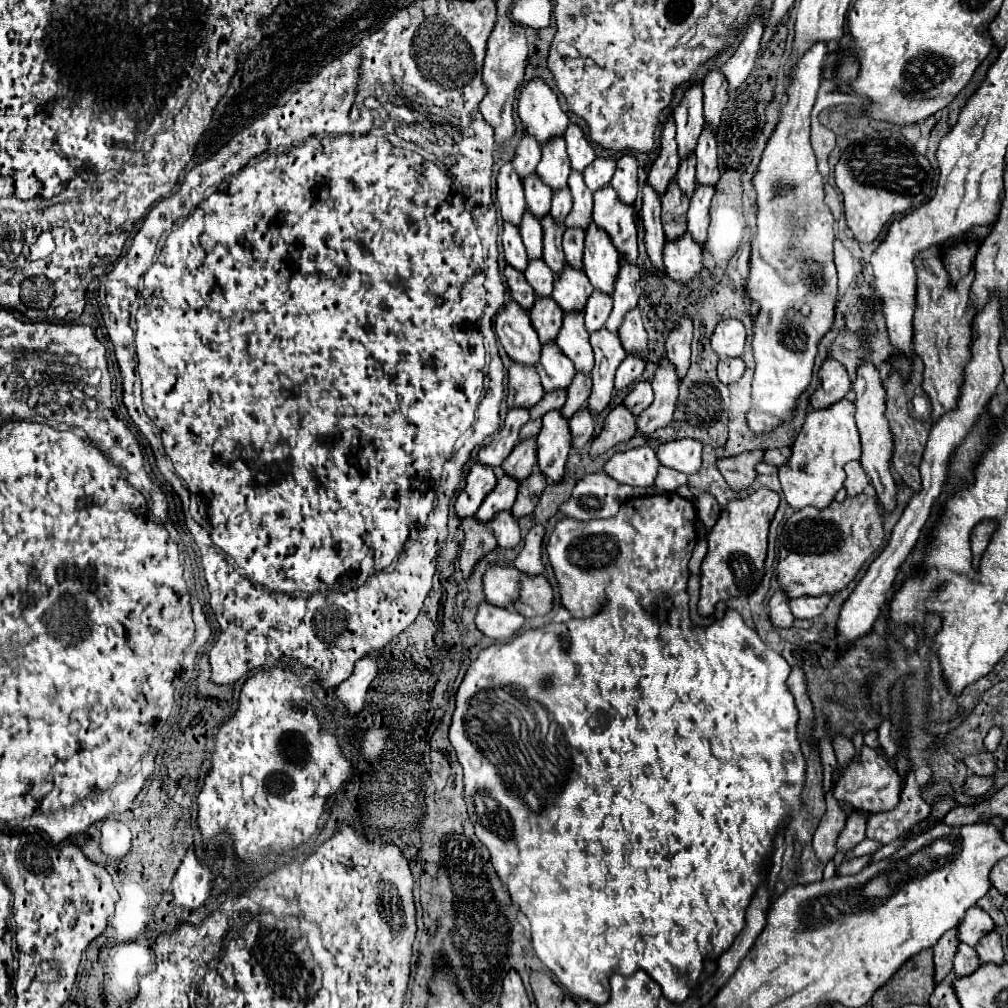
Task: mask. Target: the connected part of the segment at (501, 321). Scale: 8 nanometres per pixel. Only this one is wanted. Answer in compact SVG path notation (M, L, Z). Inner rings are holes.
M515 301L499 311L495 319L495 333L511 361L533 367L539 363L541 343L529 321L529 313L519 309Z

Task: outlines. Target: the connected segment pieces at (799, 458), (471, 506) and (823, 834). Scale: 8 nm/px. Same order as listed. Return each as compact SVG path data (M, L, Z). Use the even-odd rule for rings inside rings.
M843 399L827 409L809 411L801 427L801 433L793 443L791 461L779 467L779 481L787 503L793 509L803 509L807 505L825 509L845 483L847 477L843 471L845 463L859 459L861 459L861 439L859 439L859 429L855 425L853 401Z
M475 463L467 473L465 489L459 493L459 497L455 501L457 517L461 521L467 517L473 517L477 513L479 505L483 503L483 499L491 493L491 489L495 489L495 485L497 485L497 477L495 477L493 469L487 469L485 465Z
M827 793L825 799L827 799L827 813L823 815L813 837L813 849L823 863L827 863L835 855L837 837L847 823L847 811L843 811L833 793Z

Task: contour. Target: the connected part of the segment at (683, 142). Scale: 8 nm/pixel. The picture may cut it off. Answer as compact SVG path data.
M693 85L685 91L685 97L681 105L673 113L675 125L677 125L677 145L679 145L679 157L689 157L695 147L697 139L703 131L703 91L701 85Z

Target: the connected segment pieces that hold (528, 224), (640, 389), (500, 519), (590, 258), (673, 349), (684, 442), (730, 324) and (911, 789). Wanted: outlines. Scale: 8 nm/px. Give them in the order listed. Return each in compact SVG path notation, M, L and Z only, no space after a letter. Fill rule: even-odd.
M527 213L523 217L523 225L521 225L519 233L525 243L527 257L543 259L543 227L539 221L535 221L535 217L531 217L531 213Z
M637 383L623 399L623 405L635 415L639 417L653 401L653 391L651 391L651 385L649 383Z
M499 513L495 521L491 521L491 529L497 539L497 547L515 549L519 545L519 525L511 517L511 513Z
M595 223L591 229L587 229L583 265L585 275L597 291L607 295L615 291L615 281L619 275L619 253L615 253L611 239L601 229L595 229Z
M683 319L681 325L671 331L667 339L667 359L675 367L675 373L679 381L687 375L689 369L689 357L691 357L691 339L693 339L693 325L689 319Z
M677 439L657 447L659 461L665 467L681 471L685 475L695 475L701 469L703 443L695 439Z
M739 319L721 321L711 337L711 347L719 357L741 357L745 351L747 331Z
M907 773L899 805L893 811L869 815L867 837L879 841L881 845L891 843L901 833L911 829L915 823L923 821L929 815L929 811L929 803L923 801L919 795L919 783L915 781L915 773Z

